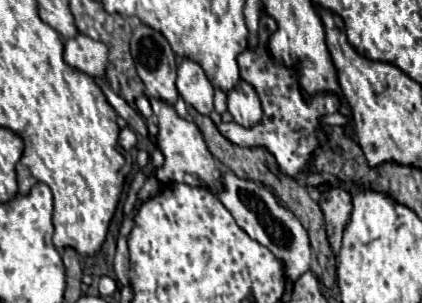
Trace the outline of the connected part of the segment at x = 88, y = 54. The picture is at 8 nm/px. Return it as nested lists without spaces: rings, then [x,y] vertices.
[[[76,34],[74,38],[64,40],[64,60],[92,78],[104,78],[106,46],[84,34]]]

